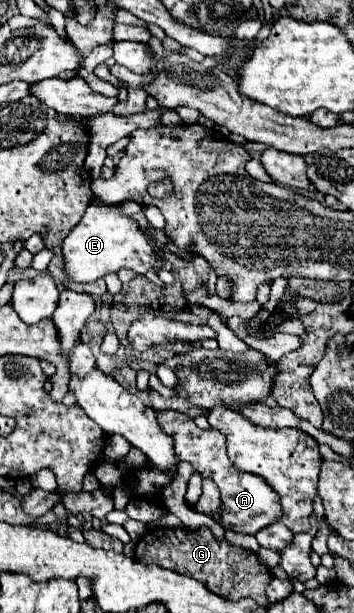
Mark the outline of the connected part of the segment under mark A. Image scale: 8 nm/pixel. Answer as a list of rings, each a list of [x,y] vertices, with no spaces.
[[[163,410],[157,412],[159,426],[171,434],[175,440],[175,452],[179,460],[187,460],[193,464],[197,472],[201,472],[203,478],[213,478],[215,484],[221,490],[221,510],[223,510],[223,522],[241,534],[257,534],[261,528],[269,526],[271,522],[277,522],[281,516],[279,508],[279,496],[275,496],[275,490],[261,478],[249,472],[239,472],[235,464],[231,464],[225,448],[225,436],[211,428],[211,430],[199,430],[193,420],[189,420],[181,412]]]

